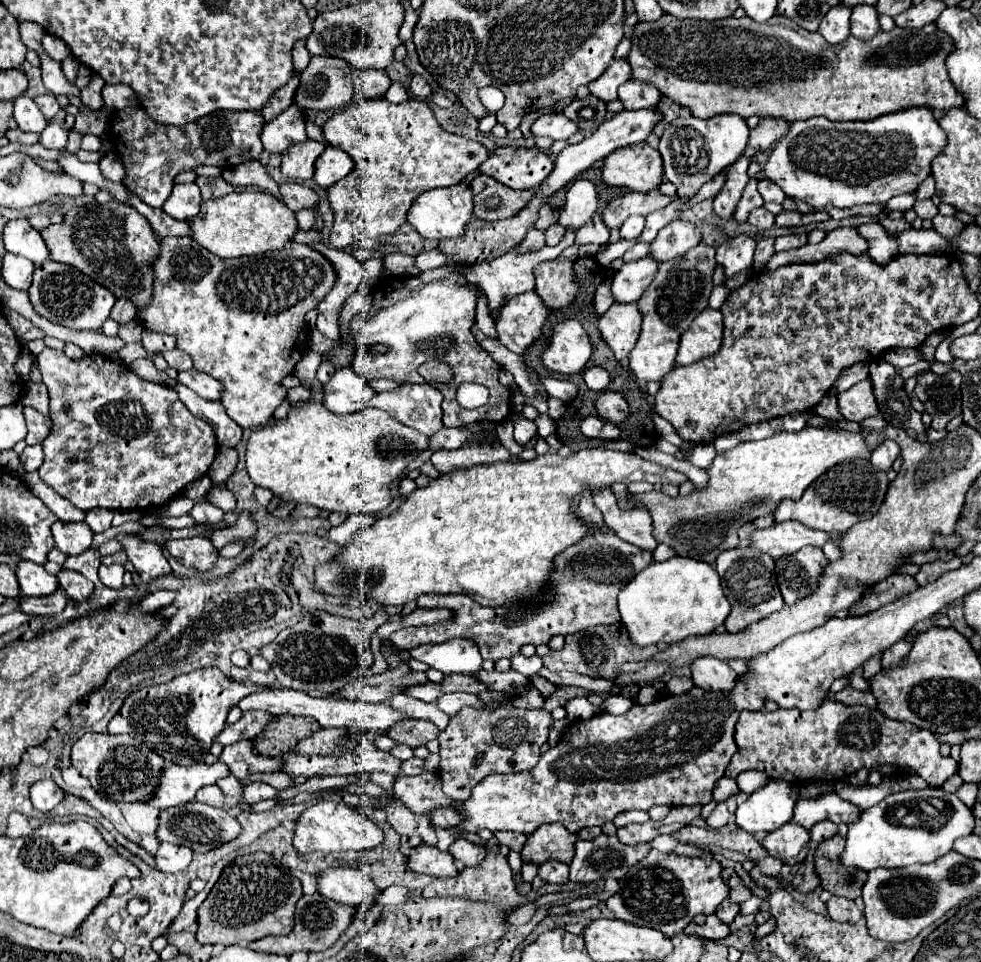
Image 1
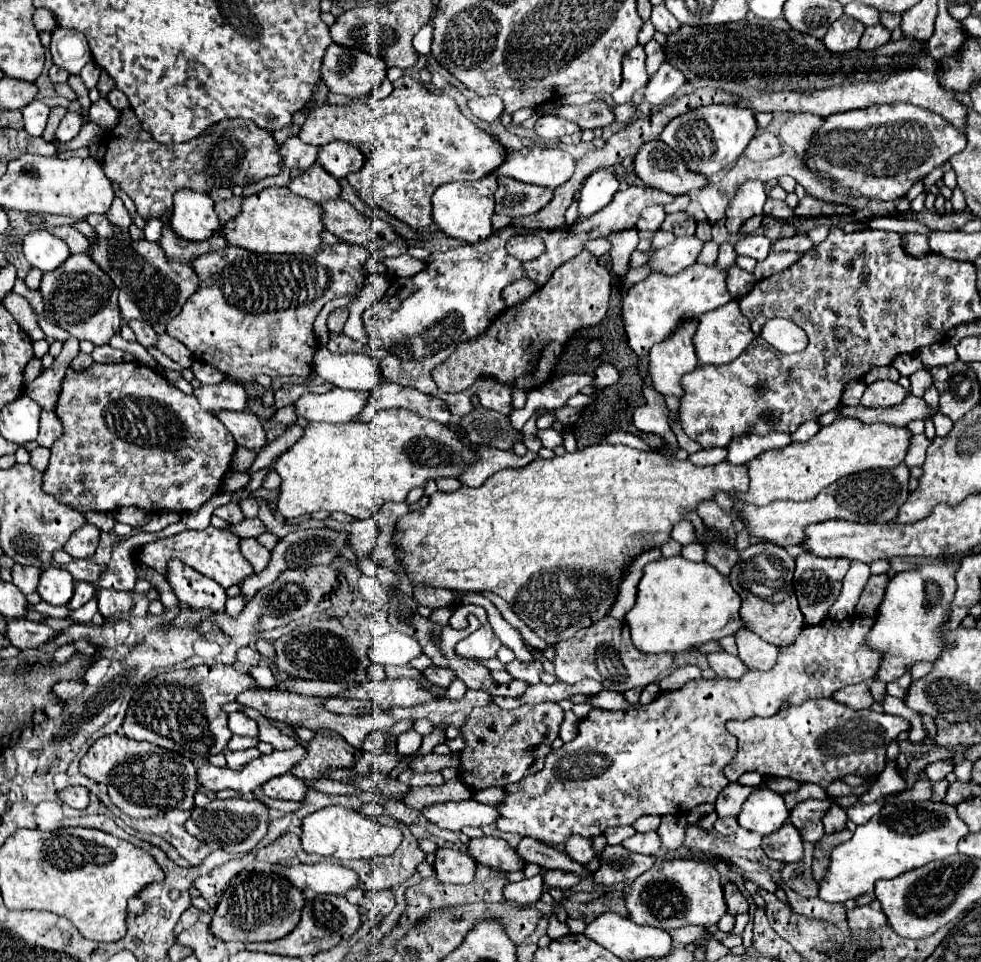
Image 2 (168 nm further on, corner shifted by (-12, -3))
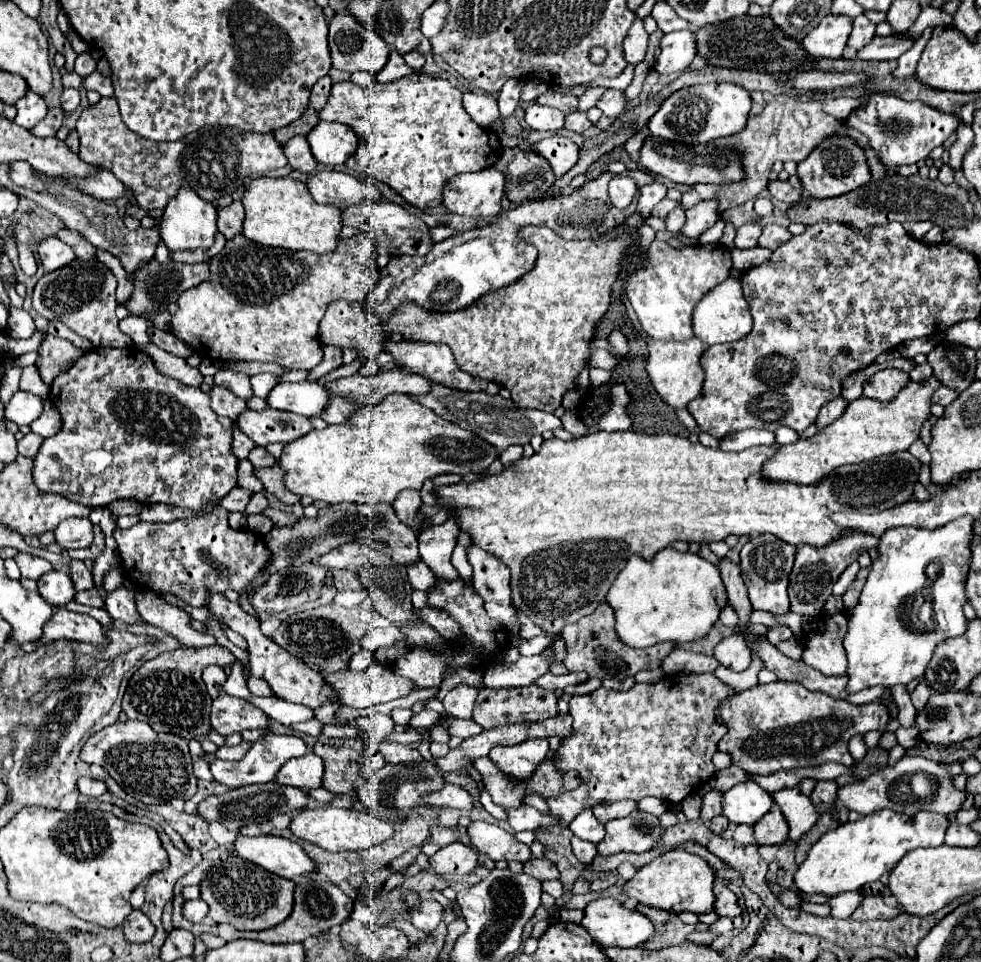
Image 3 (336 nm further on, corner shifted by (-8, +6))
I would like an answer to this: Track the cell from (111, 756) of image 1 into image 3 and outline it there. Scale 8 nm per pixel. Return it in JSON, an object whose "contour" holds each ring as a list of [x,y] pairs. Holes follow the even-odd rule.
{"contour":[[[117,720],[93,734],[81,750],[81,760],[101,764],[127,794],[147,806],[163,804],[177,796],[187,800],[197,792],[197,778],[193,774],[187,740],[177,734],[157,734],[149,724],[139,720]]]}

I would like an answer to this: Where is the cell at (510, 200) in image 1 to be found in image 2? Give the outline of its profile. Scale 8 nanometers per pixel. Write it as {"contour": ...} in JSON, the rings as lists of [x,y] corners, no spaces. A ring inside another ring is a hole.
{"contour":[[[499,177],[497,183],[499,187],[495,191],[495,213],[507,215],[511,219],[541,211],[553,197],[553,191],[547,187],[517,183],[509,177]]]}

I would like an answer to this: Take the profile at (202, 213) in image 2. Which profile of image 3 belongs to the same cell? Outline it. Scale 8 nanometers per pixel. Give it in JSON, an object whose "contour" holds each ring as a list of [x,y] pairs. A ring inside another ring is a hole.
{"contour":[[[179,190],[179,194],[169,200],[169,204],[165,206],[165,212],[161,216],[159,222],[159,230],[161,230],[161,238],[165,242],[165,246],[171,252],[177,250],[197,250],[197,248],[211,248],[215,242],[215,234],[217,234],[217,210],[211,202],[205,202],[203,198],[197,198],[197,194],[193,190]]]}

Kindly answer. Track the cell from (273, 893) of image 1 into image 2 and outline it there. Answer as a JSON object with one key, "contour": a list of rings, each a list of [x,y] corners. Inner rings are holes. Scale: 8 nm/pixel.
{"contour":[[[257,871],[241,873],[223,893],[223,899],[215,907],[213,921],[209,927],[211,933],[221,941],[241,941],[241,943],[277,941],[297,927],[303,903],[305,903],[303,893],[297,891],[297,887],[293,887],[289,879],[285,879],[283,875]]]}

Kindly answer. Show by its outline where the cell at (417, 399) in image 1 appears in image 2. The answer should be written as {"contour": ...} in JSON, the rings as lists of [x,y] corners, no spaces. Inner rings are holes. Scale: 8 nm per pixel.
{"contour":[[[383,381],[373,391],[373,403],[369,399],[367,407],[363,409],[363,413],[355,421],[369,421],[371,419],[371,405],[373,405],[375,411],[403,407],[403,409],[409,409],[417,415],[423,415],[425,419],[433,419],[441,425],[449,425],[449,421],[451,421],[449,407],[443,399],[433,397],[433,395],[425,395],[425,393],[411,389],[411,387],[401,387],[397,383]]]}

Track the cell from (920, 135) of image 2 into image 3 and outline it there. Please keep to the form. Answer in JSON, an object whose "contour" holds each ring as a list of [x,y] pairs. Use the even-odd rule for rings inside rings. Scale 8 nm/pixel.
{"contour":[[[873,94],[871,108],[875,110],[875,120],[865,122],[859,114],[851,114],[847,118],[847,124],[869,136],[871,148],[879,152],[879,158],[887,168],[901,164],[917,164],[919,160],[925,160],[929,152],[935,146],[941,146],[959,126],[959,118],[953,114],[933,110],[923,102],[905,102],[889,94]]]}

